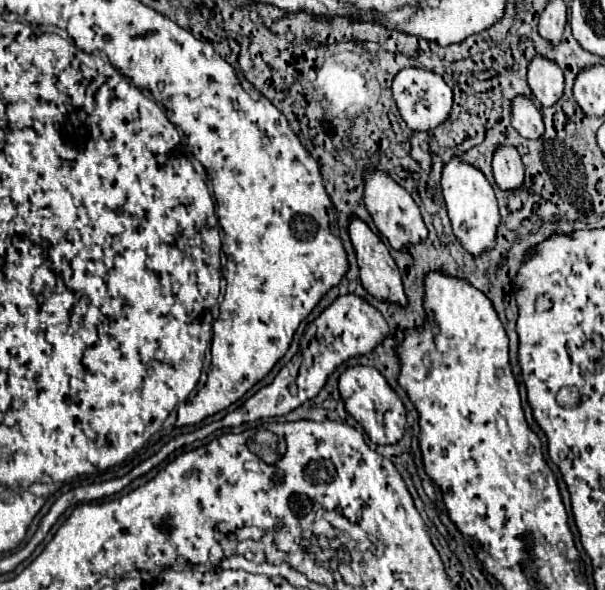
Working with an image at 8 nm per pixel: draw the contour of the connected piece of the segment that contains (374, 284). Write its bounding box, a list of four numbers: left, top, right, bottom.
[348,215,406,305]

